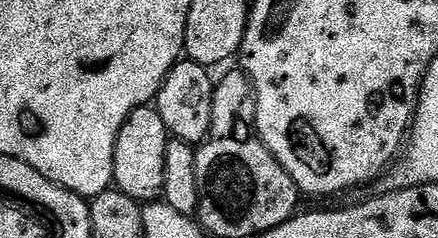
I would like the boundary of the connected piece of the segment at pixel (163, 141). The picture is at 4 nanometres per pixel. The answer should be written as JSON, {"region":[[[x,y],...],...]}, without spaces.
{"region":[[[155,106],[134,109],[134,113],[126,117],[114,149],[112,178],[115,190],[126,193],[126,197],[136,200],[141,205],[159,200],[164,194],[166,145],[169,138],[166,125],[162,125],[162,117],[157,113]]]}

